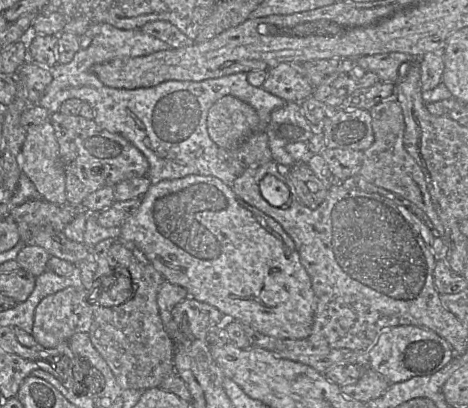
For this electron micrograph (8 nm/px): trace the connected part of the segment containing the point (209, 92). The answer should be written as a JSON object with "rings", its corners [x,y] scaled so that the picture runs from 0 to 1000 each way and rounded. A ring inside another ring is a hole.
{"rings":[[[229,56],[199,61],[199,69],[201,88],[190,115],[171,120],[152,152],[122,154],[105,167],[113,194],[81,257],[113,279],[145,243],[165,240],[190,252],[201,267],[199,294],[207,306],[256,328],[310,380],[318,397],[314,431],[327,446],[434,429],[464,434],[496,461],[511,426],[468,387],[468,360],[444,328],[442,284],[449,262],[472,238],[496,233],[547,270],[558,319],[564,319],[577,299],[579,277],[609,257],[611,248],[560,213],[536,208],[521,176],[423,201],[363,196],[327,213],[291,218],[226,211],[197,174],[199,162],[252,140],[310,137],[365,115],[297,71],[263,74]]]}

